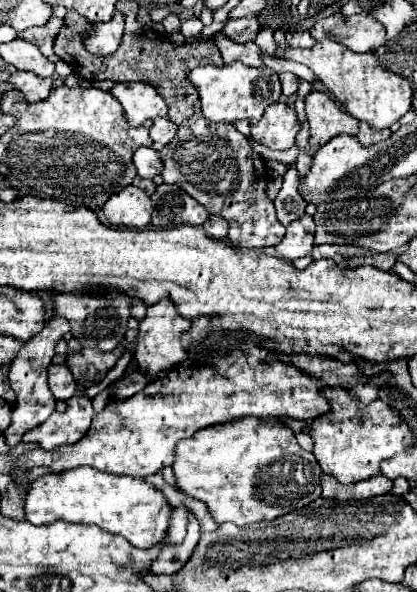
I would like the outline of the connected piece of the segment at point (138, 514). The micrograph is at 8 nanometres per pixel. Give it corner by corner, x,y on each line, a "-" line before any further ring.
92,466
36,478
36,482
28,488
24,510
26,510
26,520
36,526
52,524
56,520
76,522
76,524
96,524
112,536
126,538
136,548
162,546
161,554
148,568
150,574
176,574
190,560
200,540
200,522
190,512
188,532
184,540
180,544
170,544
168,526
174,508
168,504
164,494
156,486
148,484
144,478
114,476
100,472

